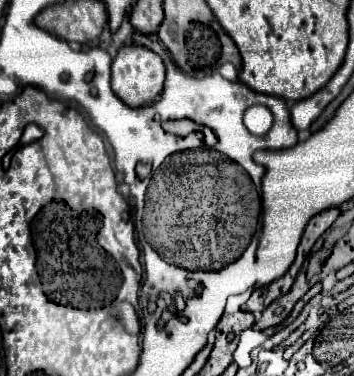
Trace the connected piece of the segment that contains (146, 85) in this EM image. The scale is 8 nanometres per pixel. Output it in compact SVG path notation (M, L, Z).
M122 45L118 55L112 59L112 89L130 107L152 103L156 95L162 91L164 75L166 69L160 55L142 45Z

